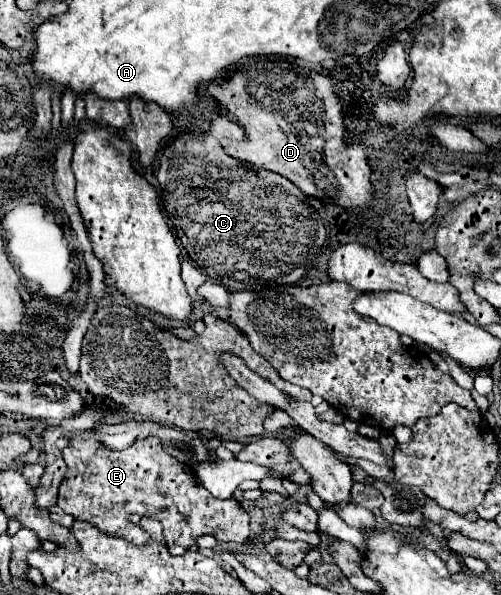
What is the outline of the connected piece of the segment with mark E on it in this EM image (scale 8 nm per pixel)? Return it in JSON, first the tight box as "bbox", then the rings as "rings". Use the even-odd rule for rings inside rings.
{"bbox":[57,432,249,554],"rings":[[[77,432],[69,440],[69,446],[63,450],[63,460],[67,464],[67,474],[59,486],[59,500],[57,500],[59,508],[77,520],[91,522],[93,526],[97,526],[101,532],[109,536],[123,536],[129,542],[139,544],[139,546],[147,544],[149,536],[129,522],[131,514],[141,514],[141,516],[149,516],[161,522],[163,536],[171,554],[183,554],[203,534],[215,536],[217,540],[223,540],[223,542],[237,542],[237,544],[245,544],[249,538],[249,514],[241,508],[239,500],[235,498],[219,500],[211,496],[209,490],[201,488],[195,482],[193,472],[185,464],[181,464],[177,458],[169,456],[161,448],[161,440],[157,440],[157,436],[135,440],[125,450],[111,450],[111,448],[105,448],[99,440],[93,440],[89,432]]]}

